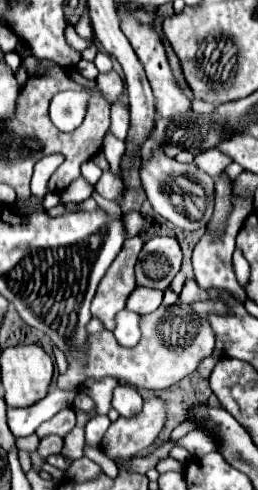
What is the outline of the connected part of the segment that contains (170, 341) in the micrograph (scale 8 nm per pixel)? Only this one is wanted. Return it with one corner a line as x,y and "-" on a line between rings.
195,303
189,307
189,319
185,317
161,317
161,309
141,317
141,341
133,349
125,349
115,343
111,331
101,331
89,337
89,363
85,367
77,363
69,363
69,369
59,375
57,385
61,389
75,389
87,377
115,377
121,383
129,383
133,387
145,389
167,389
181,381
185,375
193,373
201,359
213,355
215,339
209,323
205,323
203,315
209,311
209,303

